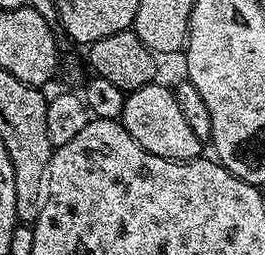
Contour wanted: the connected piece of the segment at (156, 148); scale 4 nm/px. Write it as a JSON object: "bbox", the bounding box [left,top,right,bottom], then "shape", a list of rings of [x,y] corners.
{"bbox":[121,81,201,163],"shape":[[[156,81],[145,85],[136,91],[126,92],[123,116],[121,118],[124,129],[149,153],[157,157],[172,159],[178,163],[186,163],[189,159],[200,158],[201,141],[193,129],[185,122],[181,113],[181,105],[177,105],[177,97],[170,86],[162,87],[162,82]]]}

